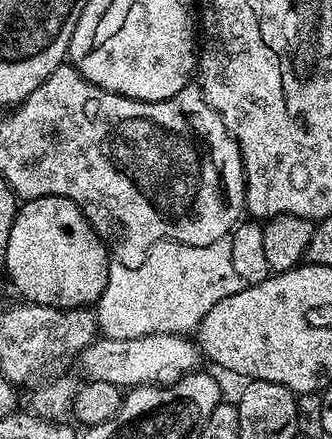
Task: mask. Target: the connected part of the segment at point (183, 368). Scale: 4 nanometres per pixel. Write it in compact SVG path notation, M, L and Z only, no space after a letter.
M156 332L143 338L98 338L79 353L80 360L89 380L111 382L122 390L142 384L174 384L203 364L200 347L188 335L176 332Z

